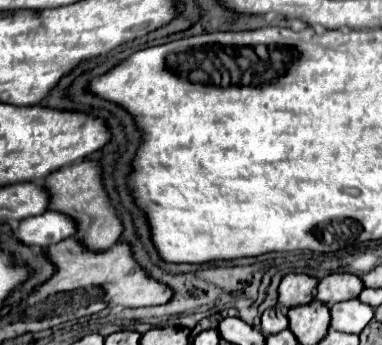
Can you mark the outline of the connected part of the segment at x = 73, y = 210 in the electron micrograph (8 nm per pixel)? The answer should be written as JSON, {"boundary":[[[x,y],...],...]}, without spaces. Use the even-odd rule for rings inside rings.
{"boundary":[[[78,162],[78,164],[64,166],[64,168],[52,172],[44,180],[42,186],[48,192],[48,210],[70,216],[78,224],[74,238],[78,238],[88,250],[106,252],[108,248],[112,248],[118,242],[118,238],[122,234],[122,224],[118,222],[116,212],[110,206],[106,190],[102,190],[98,162]]]}

